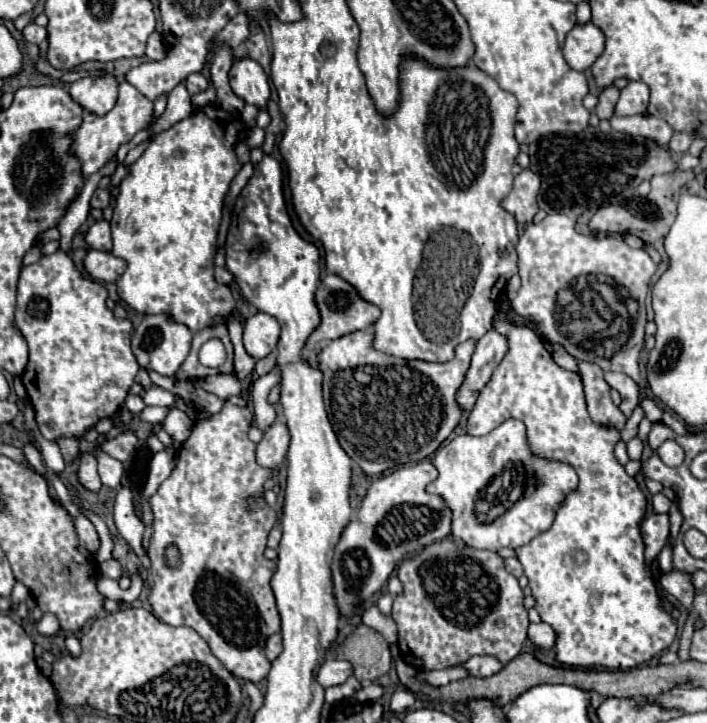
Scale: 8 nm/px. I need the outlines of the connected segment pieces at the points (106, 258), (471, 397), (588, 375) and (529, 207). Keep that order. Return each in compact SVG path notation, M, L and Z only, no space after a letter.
M90 249L84 257L84 269L92 279L104 281L104 283L114 283L126 269L126 263L112 253L106 251L94 251Z
M490 329L482 339L476 341L470 369L456 393L456 403L464 413L470 413L474 409L480 389L488 383L492 371L502 361L504 353L506 353L506 339L494 329Z
M578 361L578 371L582 377L584 397L592 421L620 431L626 423L626 417L610 399L610 387L604 381L604 371L588 361Z
M522 169L514 177L512 191L502 199L500 205L516 219L518 225L528 225L532 223L532 217L538 213L536 203L538 189L540 189L540 177L530 169Z

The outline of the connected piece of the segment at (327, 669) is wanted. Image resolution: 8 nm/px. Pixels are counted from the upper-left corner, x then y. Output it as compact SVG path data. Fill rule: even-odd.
M326 659L326 663L320 667L318 671L318 683L328 689L334 685L342 685L348 677L354 675L354 667L348 661L340 661L340 659Z

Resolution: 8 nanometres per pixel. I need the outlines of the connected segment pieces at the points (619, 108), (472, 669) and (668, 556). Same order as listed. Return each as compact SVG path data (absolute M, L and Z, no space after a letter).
M630 81L622 91L620 91L620 99L614 107L614 115L616 117L630 117L630 115L640 115L646 113L648 109L648 87L644 83L636 83Z
M470 657L468 661L460 663L460 667L472 677L490 677L502 669L502 663L494 657Z
M669 538L664 546L664 549L658 555L660 573L668 573L673 569L672 564L672 549L669 547Z

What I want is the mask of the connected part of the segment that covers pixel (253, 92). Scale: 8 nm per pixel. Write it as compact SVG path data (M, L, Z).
M250 57L234 59L234 65L230 69L230 85L232 91L246 103L252 103L256 107L266 107L266 101L270 97L270 85L258 61Z

